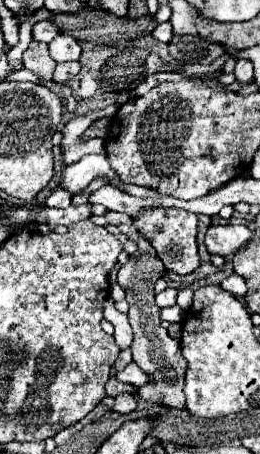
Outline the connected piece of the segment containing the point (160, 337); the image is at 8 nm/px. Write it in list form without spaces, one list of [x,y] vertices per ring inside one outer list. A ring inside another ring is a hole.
[[[108,211],[106,213],[108,223],[116,225],[122,233],[126,233],[128,237],[132,237],[132,241],[138,243],[140,251],[134,255],[134,259],[130,259],[126,265],[120,267],[118,271],[118,283],[124,287],[126,291],[126,301],[130,303],[130,311],[128,311],[128,319],[130,325],[134,329],[134,341],[130,345],[134,363],[138,363],[138,367],[142,371],[146,371],[148,375],[148,383],[144,387],[138,387],[138,395],[144,401],[156,401],[160,405],[166,407],[176,407],[182,409],[184,407],[184,371],[186,371],[186,361],[182,359],[180,353],[180,343],[176,339],[170,339],[170,335],[166,333],[166,329],[162,329],[162,319],[160,319],[160,307],[154,301],[154,283],[164,275],[164,263],[158,259],[154,247],[146,241],[146,237],[142,237],[138,233],[138,229],[132,223],[132,217],[124,215],[124,213],[114,213]]]

